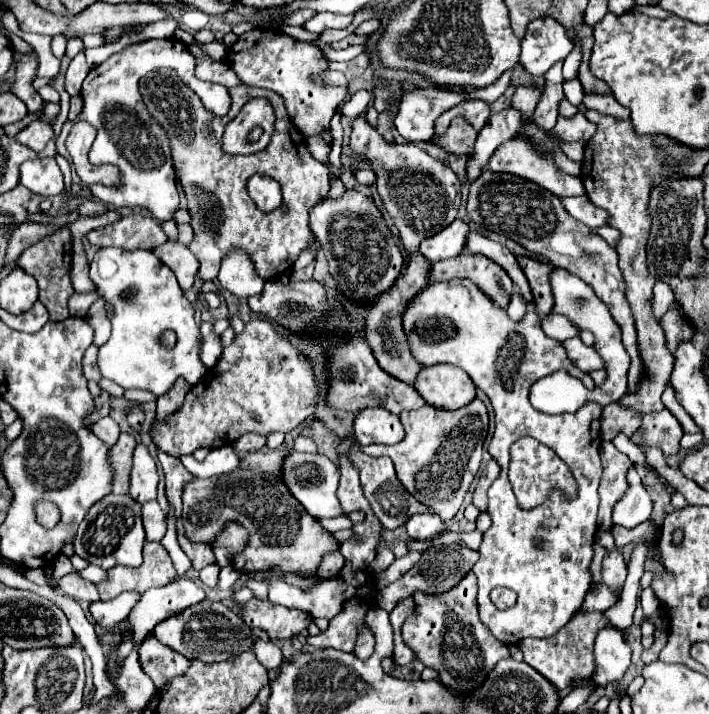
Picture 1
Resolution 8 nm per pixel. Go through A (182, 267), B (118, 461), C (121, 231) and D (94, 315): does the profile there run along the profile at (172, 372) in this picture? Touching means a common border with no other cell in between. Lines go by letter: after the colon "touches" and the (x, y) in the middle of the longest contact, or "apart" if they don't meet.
A: touches (169, 269)
B: apart
C: touches (126, 249)
D: touches (110, 335)

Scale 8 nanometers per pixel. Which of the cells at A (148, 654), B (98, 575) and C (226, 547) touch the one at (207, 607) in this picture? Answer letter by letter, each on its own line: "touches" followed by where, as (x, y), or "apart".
A: touches (170, 647)
B: apart
C: apart

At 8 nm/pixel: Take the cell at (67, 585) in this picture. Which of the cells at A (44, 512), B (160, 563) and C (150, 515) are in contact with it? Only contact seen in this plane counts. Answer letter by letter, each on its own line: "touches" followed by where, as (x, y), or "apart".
A: apart
B: touches (97, 591)
C: apart

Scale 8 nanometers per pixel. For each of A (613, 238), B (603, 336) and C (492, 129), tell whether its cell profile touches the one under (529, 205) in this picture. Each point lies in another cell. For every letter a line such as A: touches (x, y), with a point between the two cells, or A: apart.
A: touches (603, 239)
B: touches (609, 313)
C: touches (479, 175)

